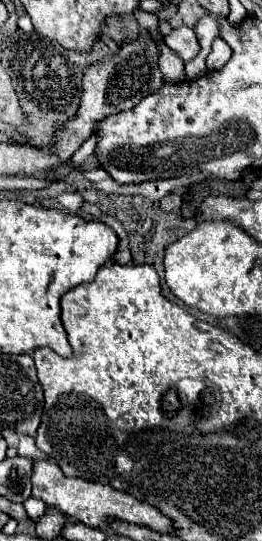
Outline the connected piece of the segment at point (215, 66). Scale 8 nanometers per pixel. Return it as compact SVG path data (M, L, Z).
M216 40L212 46L212 56L208 56L208 70L220 70L232 56L232 48L226 44L226 40Z

